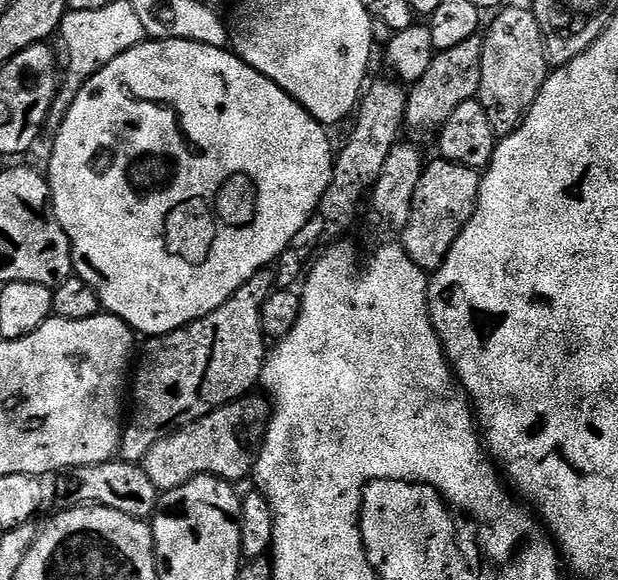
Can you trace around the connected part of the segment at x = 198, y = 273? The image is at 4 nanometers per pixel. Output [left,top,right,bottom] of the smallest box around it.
[50,39,336,338]

